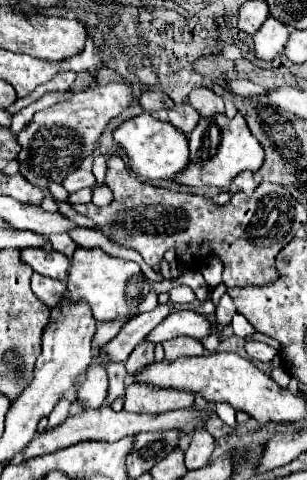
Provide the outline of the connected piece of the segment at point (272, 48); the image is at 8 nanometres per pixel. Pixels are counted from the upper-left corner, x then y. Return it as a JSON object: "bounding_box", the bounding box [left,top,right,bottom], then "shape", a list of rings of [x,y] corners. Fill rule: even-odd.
{"bounding_box":[253,16,289,60],"shape":[[[269,16],[265,24],[259,28],[259,32],[255,32],[253,38],[255,38],[255,54],[261,60],[273,60],[285,48],[289,30],[287,30],[287,24]]]}

